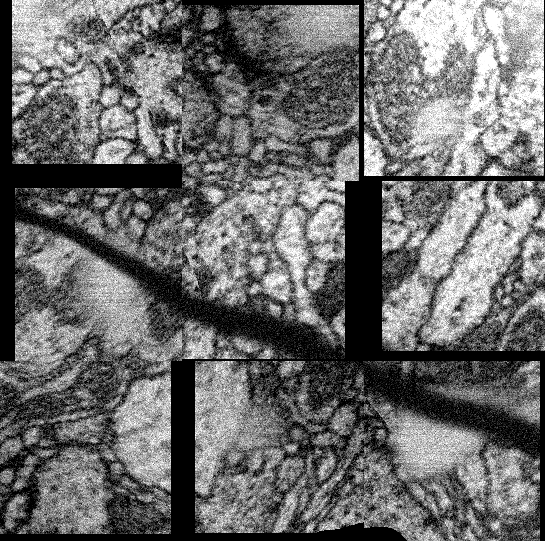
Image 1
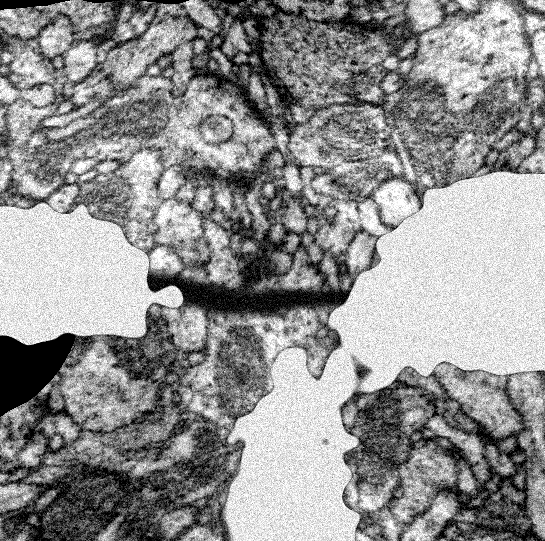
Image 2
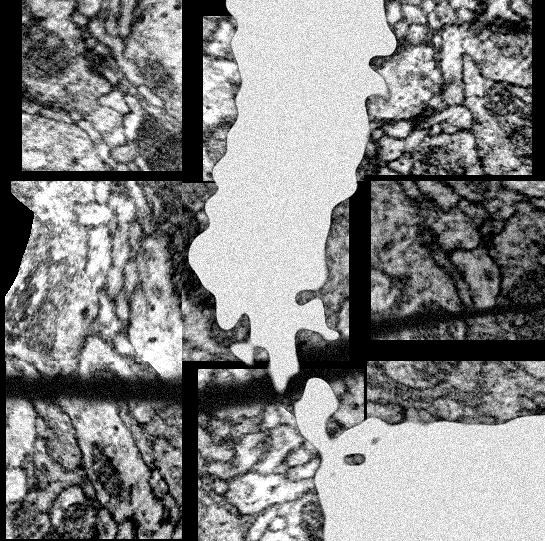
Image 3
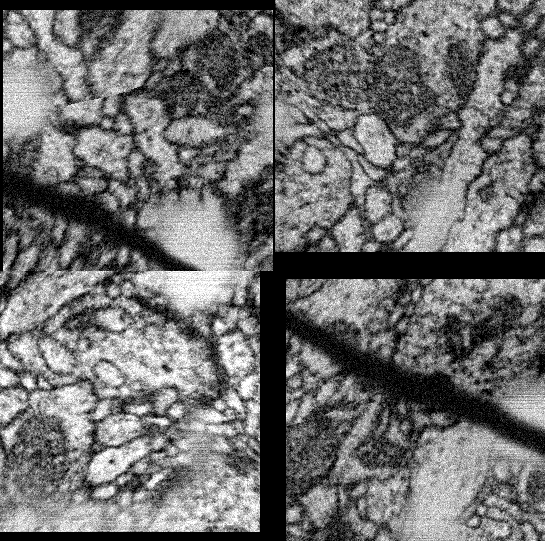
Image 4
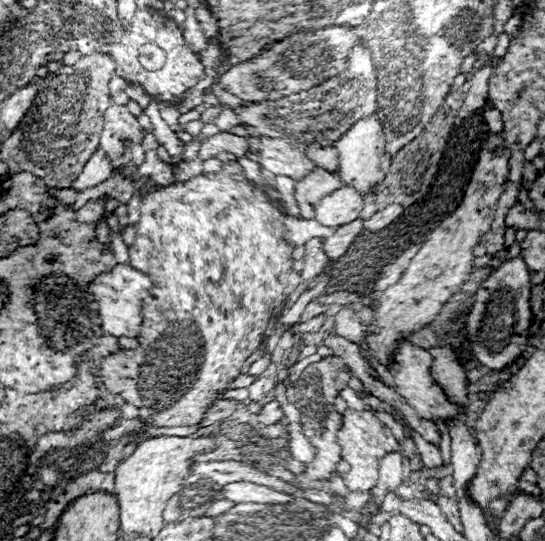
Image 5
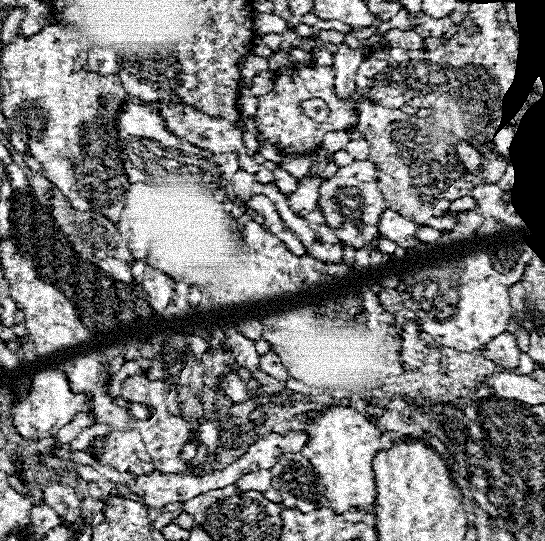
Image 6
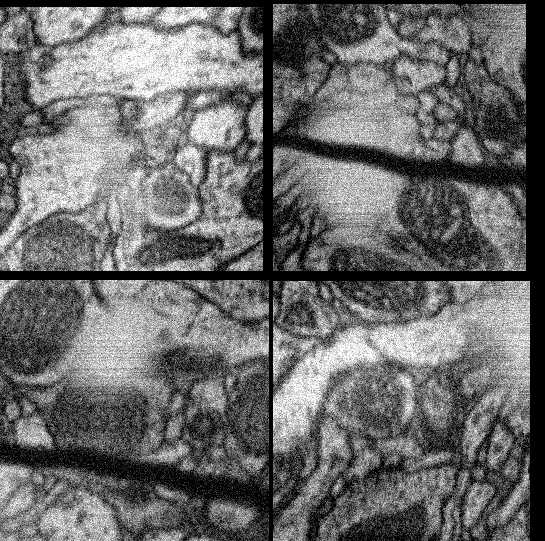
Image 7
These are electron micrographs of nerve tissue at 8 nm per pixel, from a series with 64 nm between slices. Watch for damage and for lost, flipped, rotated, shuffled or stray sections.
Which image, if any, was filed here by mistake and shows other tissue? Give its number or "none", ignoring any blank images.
7

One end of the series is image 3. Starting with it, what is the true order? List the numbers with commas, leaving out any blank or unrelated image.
3, 6, 5, 2, 1, 4

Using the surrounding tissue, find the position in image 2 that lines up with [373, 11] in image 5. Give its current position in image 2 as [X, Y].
[392, 102]

